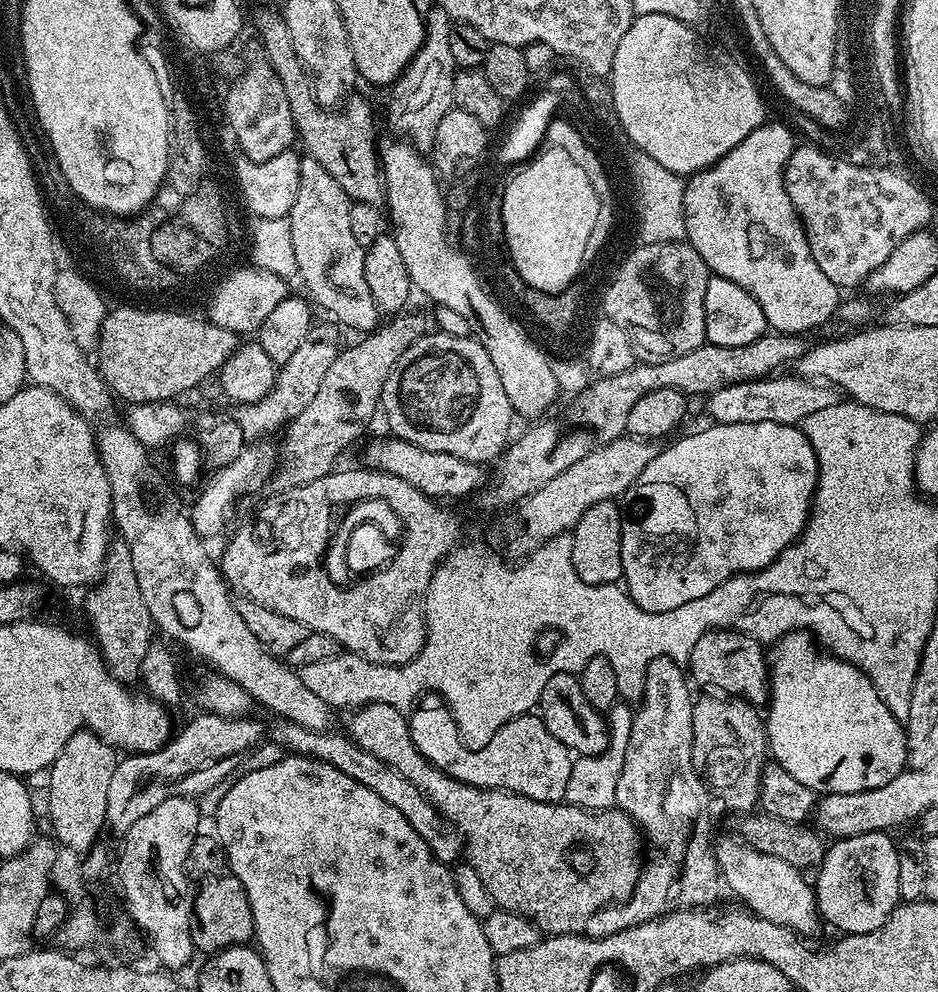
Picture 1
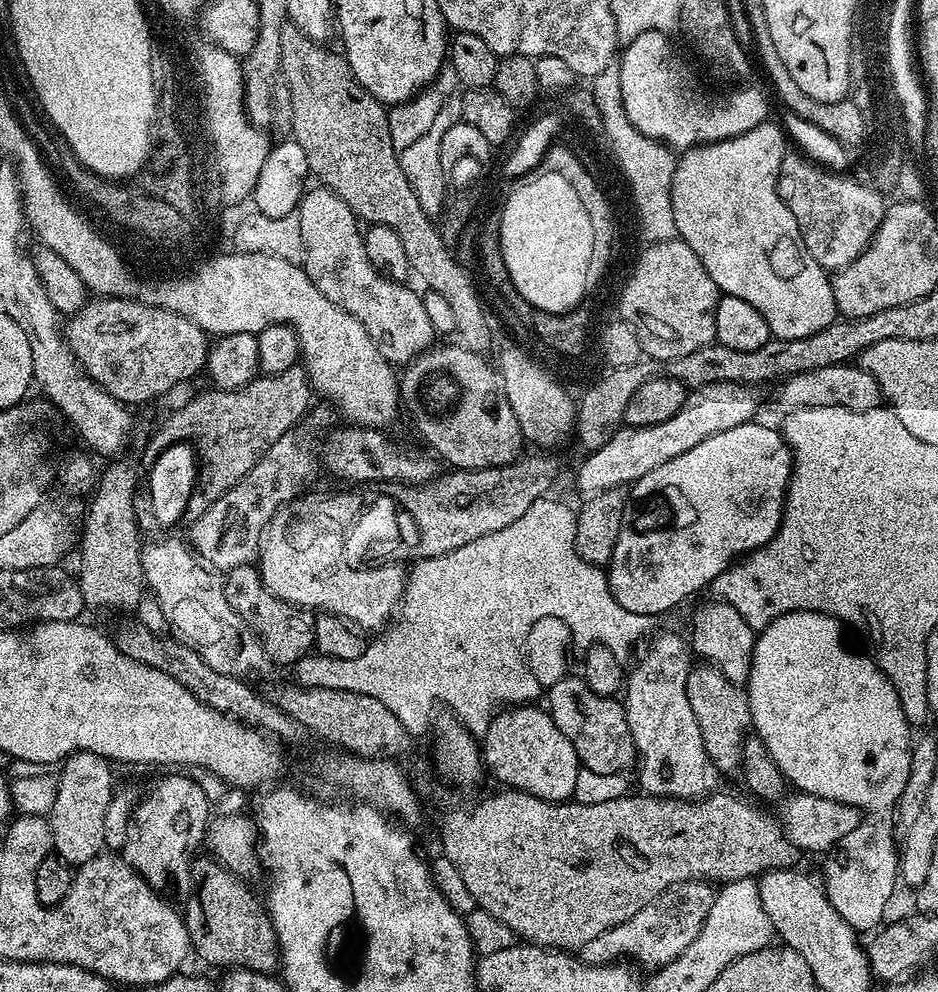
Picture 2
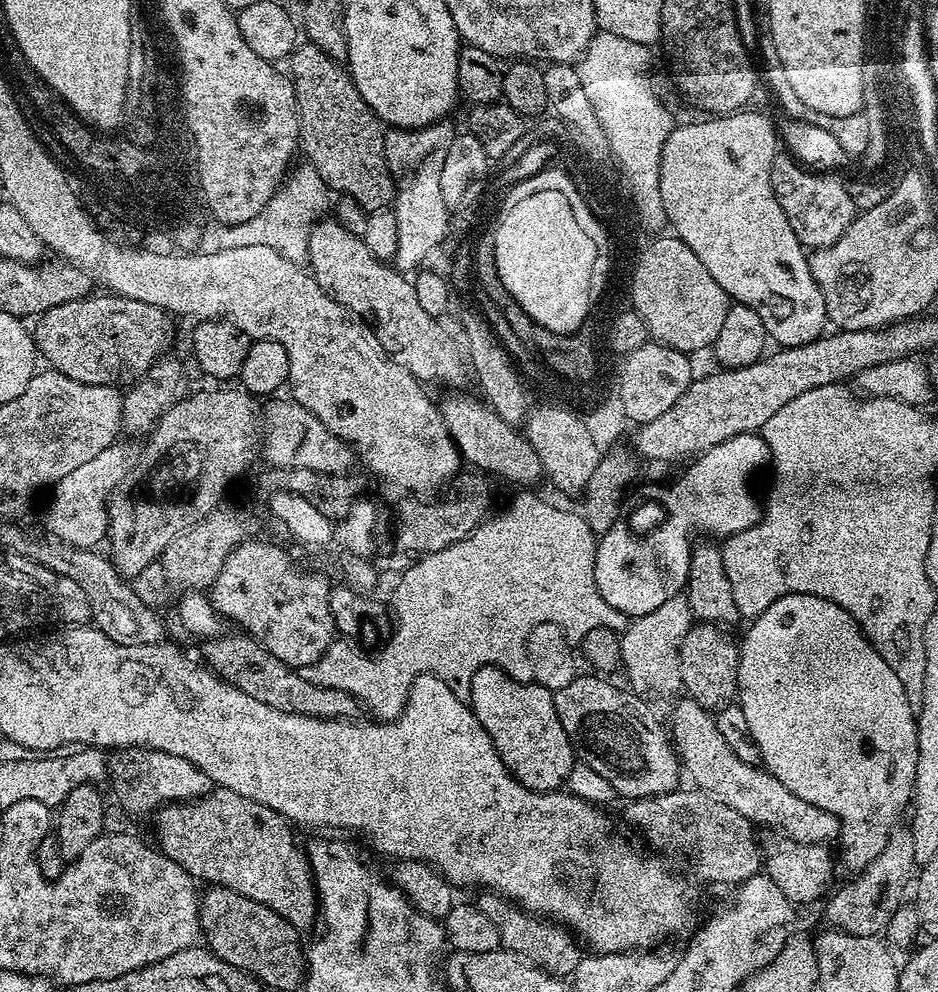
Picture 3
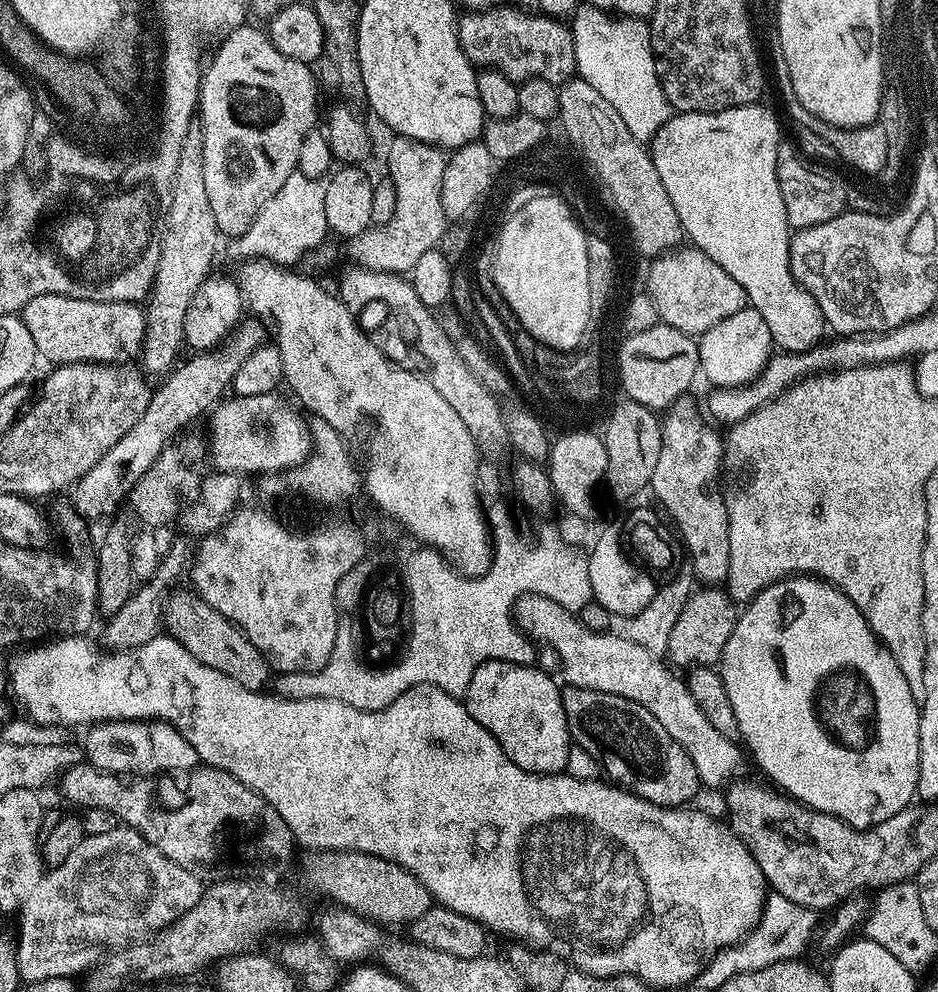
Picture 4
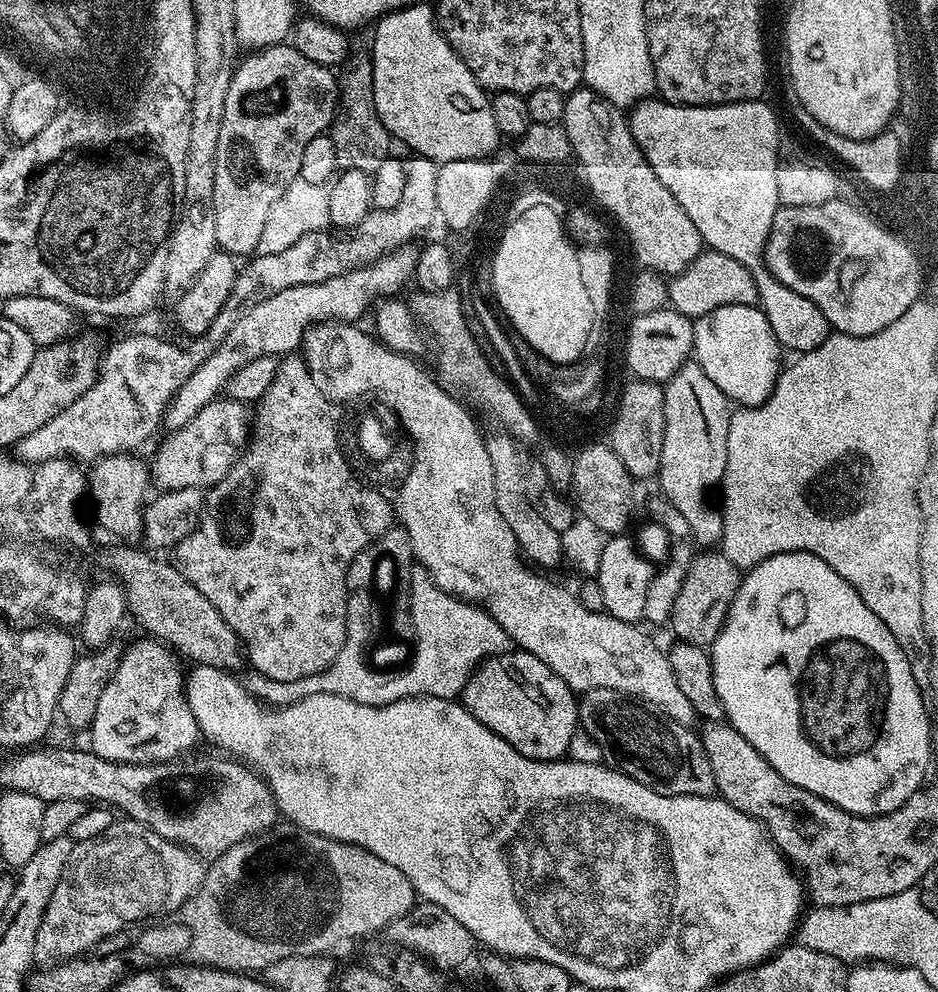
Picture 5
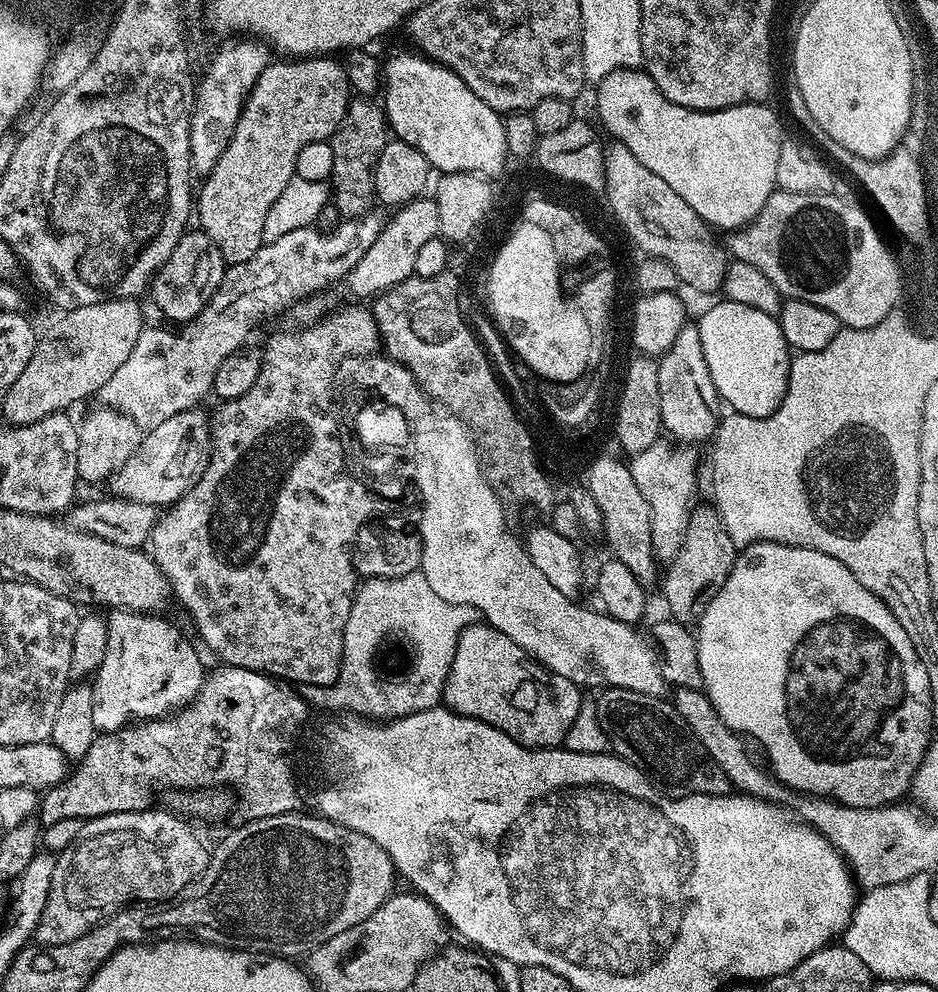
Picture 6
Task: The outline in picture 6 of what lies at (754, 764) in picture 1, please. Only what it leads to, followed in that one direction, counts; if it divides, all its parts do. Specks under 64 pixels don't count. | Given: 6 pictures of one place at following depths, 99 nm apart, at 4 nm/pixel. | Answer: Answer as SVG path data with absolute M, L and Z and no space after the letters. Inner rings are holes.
M693 507L682 550L678 550L672 563L667 565L665 572L668 573L662 576L664 600L668 603L667 615L681 624L691 625L699 621L706 606L716 597L718 590L722 590L737 555L738 545L730 538L730 534L726 534L726 526L722 526L722 518L715 507Z

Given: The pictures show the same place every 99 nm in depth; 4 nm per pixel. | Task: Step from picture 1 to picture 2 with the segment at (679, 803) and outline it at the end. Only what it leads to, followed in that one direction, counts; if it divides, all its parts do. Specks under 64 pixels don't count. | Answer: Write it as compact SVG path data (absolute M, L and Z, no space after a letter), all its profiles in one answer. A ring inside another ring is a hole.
M664 632L661 636L651 637L652 645L640 656L640 661L626 676L628 697L623 697L624 713L634 738L638 769L640 768L640 784L649 796L670 796L673 798L703 798L717 787L714 769L704 749L702 730L698 726L698 718L694 718L694 710L690 710L690 698L686 698L686 678L690 671L688 656L690 644L676 632ZM687 880L681 884L671 884L662 895L642 906L642 910L634 914L634 918L602 930L598 938L590 938L590 942L580 948L578 955L586 964L611 964L627 958L641 969L660 969L678 958L698 936L716 893L717 889L707 880Z

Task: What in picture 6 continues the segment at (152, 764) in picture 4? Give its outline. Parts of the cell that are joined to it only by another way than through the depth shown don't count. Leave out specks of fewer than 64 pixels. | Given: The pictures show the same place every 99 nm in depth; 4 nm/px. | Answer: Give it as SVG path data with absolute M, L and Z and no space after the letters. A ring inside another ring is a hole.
M116 610L111 615L107 617L106 658L102 658L102 666L90 680L94 698L94 726L100 734L117 732L141 720L158 720L173 710L185 708L199 694L206 675L206 667L200 661L195 646L170 621L163 620L163 615L127 610Z

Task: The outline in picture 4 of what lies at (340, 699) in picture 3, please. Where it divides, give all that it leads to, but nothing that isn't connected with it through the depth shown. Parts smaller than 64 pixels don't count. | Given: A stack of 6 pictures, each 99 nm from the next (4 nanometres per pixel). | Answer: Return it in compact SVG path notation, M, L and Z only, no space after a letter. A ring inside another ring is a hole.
M173 591L164 610L164 628L167 635L186 646L186 650L190 650L190 654L194 654L198 662L211 666L213 670L219 670L226 674L226 678L234 678L238 686L246 686L246 690L255 692L265 691L270 684L270 665L268 659L258 650L258 646L254 646L254 642L246 638L246 634L237 624L231 624L222 614L218 614L218 610L201 600L195 591L180 591Z

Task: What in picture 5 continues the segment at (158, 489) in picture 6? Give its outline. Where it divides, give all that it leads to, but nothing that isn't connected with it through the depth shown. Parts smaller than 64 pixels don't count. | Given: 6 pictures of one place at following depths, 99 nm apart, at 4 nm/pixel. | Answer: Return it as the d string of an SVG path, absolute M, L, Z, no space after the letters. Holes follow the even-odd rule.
M217 398L202 406L186 426L171 429L167 435L150 459L150 476L155 487L157 484L157 489L167 491L182 490L183 487L207 490L226 476L250 439L249 405Z

